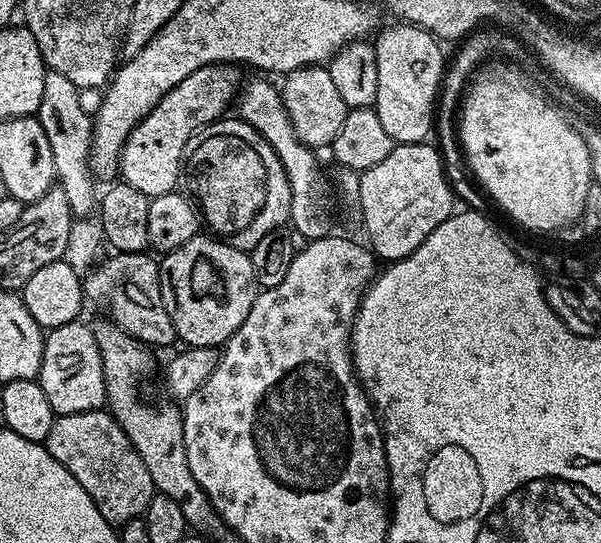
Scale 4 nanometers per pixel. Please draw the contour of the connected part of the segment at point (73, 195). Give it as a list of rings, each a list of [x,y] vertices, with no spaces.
[[[45,72],[42,83],[42,103],[38,120],[42,123],[42,131],[46,131],[46,139],[50,142],[50,151],[54,155],[56,181],[66,191],[66,200],[70,203],[73,218],[93,216],[98,205],[97,178],[88,166],[88,156],[92,150],[92,123],[93,118],[84,110],[82,90],[66,75]]]

